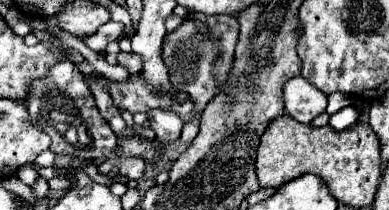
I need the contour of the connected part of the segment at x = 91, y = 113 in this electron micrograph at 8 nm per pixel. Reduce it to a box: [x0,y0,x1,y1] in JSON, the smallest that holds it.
[25,60,145,180]

